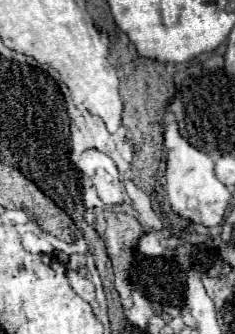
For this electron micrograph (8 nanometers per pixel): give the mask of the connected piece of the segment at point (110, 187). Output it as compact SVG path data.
M87 149L77 167L81 173L85 173L93 187L99 193L99 199L105 205L121 205L123 203L123 185L119 181L119 171L113 163L113 159L97 149Z

